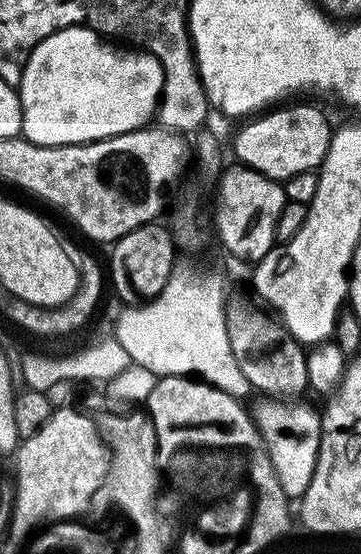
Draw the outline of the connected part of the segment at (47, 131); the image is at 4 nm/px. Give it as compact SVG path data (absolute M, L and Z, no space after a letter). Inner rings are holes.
M70 25L68 29L57 29L27 54L27 63L23 67L23 78L17 86L19 102L23 108L23 132L26 140L35 145L85 145L89 141L104 141L106 137L116 137L122 133L131 133L134 129L142 129L148 124L150 117L156 116L163 96L163 68L152 53L140 51L135 47L120 47L110 40L104 39L93 29L81 25Z

